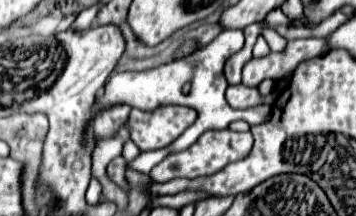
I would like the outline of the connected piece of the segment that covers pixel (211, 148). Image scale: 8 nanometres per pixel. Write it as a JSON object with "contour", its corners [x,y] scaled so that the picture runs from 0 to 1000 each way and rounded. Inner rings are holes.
{"contour":[[[624,597],[624,606],[579,606],[573,625],[562,625],[562,644],[534,671],[522,699],[472,718],[455,755],[444,755],[427,792],[421,819],[433,819],[438,838],[449,829],[551,829],[551,819],[584,819],[612,801],[618,782],[629,782],[640,755],[685,736],[702,690],[708,690],[713,639],[705,611],[663,611],[646,597]]]}

